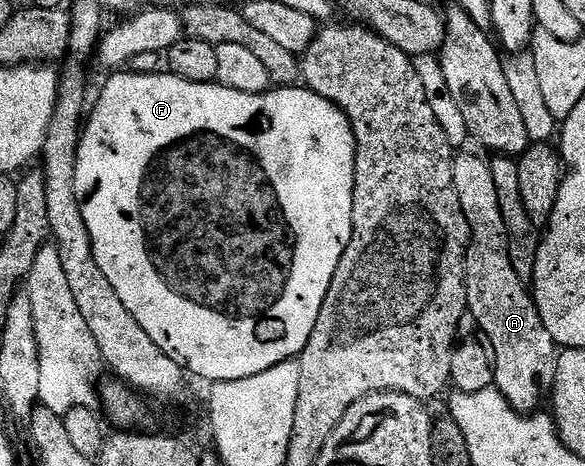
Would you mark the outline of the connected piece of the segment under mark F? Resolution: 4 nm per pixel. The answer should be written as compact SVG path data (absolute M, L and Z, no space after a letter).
M113 73L105 83L105 88L101 91L101 96L97 99L97 104L92 104L87 118L83 123L81 132L81 144L77 150L77 164L75 165L75 193L83 213L83 221L87 221L87 233L91 233L91 249L95 253L95 261L99 269L103 269L103 277L111 281L115 293L123 300L123 305L127 305L127 313L143 325L147 337L171 357L181 367L181 370L190 376L198 375L201 379L209 379L210 384L222 383L223 381L239 381L243 377L255 377L255 373L263 373L263 369L271 369L288 359L297 359L302 349L307 345L311 333L315 329L315 321L319 321L319 309L323 309L323 301L327 297L327 289L331 289L331 281L335 277L335 269L339 269L339 261L351 241L353 226L351 217L353 216L353 186L355 185L355 153L357 152L357 142L355 133L351 129L351 121L339 108L331 101L319 97L315 92L309 90L304 85L294 85L291 87L277 87L263 92L261 95L251 93L239 93L239 89L227 89L220 83L192 83L183 81L183 77L172 73L165 75L121 75L125 73Z

